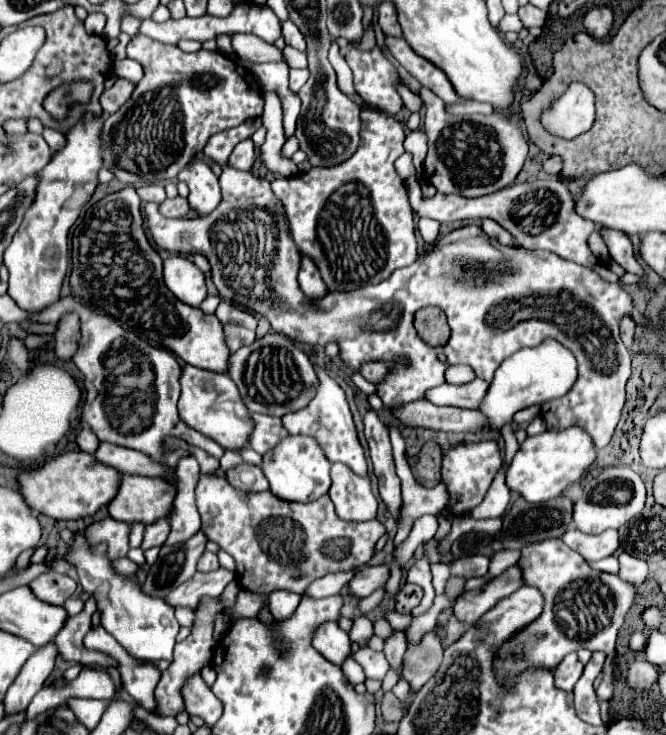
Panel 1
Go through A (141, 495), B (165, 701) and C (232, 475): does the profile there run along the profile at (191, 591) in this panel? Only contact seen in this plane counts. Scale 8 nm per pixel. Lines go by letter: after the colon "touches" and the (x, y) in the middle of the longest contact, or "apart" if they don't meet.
A: apart
B: touches (205, 597)
C: apart

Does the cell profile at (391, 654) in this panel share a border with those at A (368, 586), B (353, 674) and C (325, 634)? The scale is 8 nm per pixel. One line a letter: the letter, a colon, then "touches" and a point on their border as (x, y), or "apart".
A: apart
B: apart
C: apart

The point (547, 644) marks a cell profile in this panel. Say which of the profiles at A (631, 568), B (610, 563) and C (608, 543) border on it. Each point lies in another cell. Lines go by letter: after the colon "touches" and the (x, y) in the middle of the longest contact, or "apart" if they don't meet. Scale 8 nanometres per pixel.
A: touches (626, 581)
B: touches (601, 570)
C: touches (574, 550)

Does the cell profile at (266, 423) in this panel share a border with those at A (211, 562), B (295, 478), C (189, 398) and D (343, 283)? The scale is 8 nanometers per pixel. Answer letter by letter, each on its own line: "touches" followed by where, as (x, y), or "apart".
A: apart
B: touches (276, 444)
C: touches (251, 429)
D: apart

